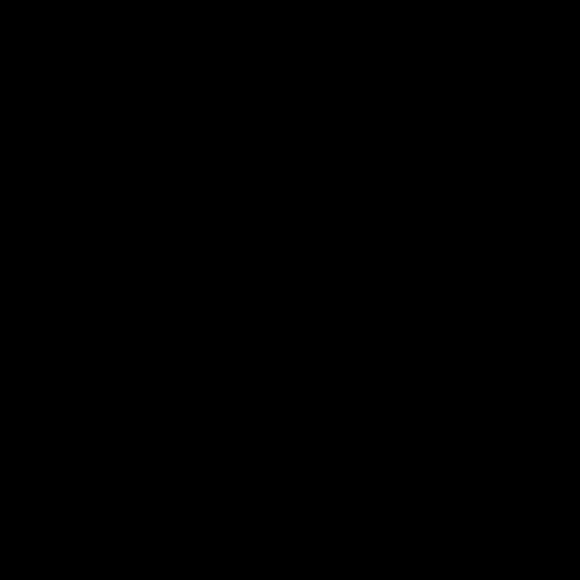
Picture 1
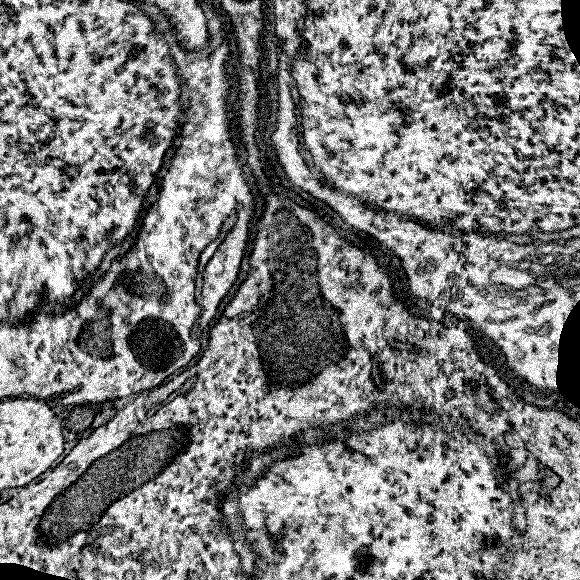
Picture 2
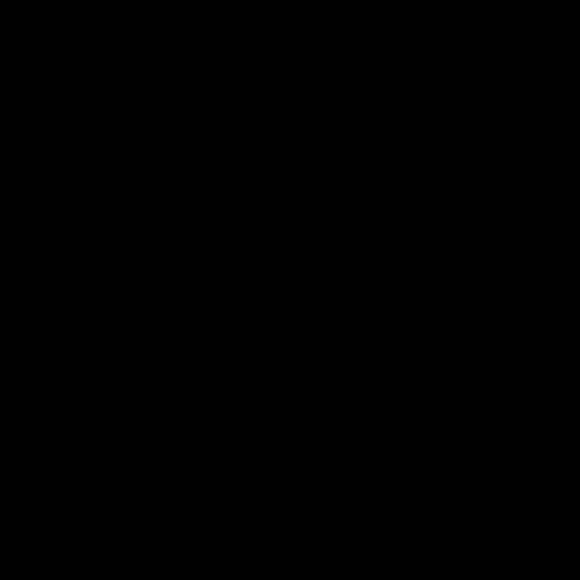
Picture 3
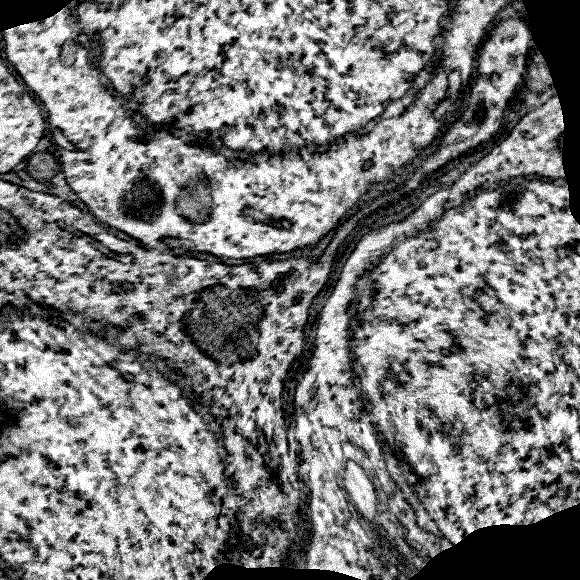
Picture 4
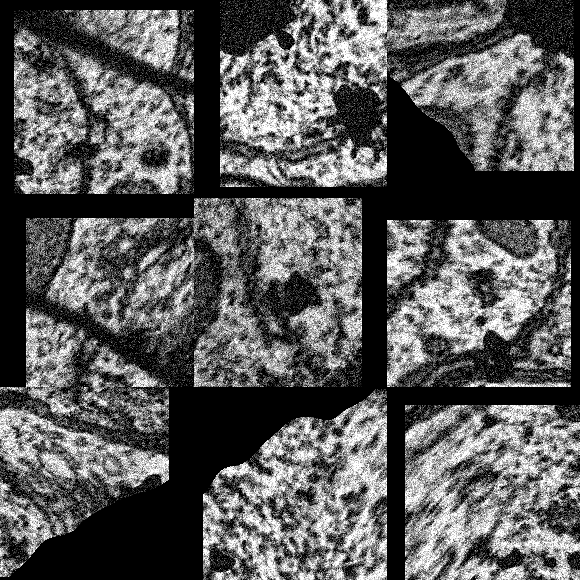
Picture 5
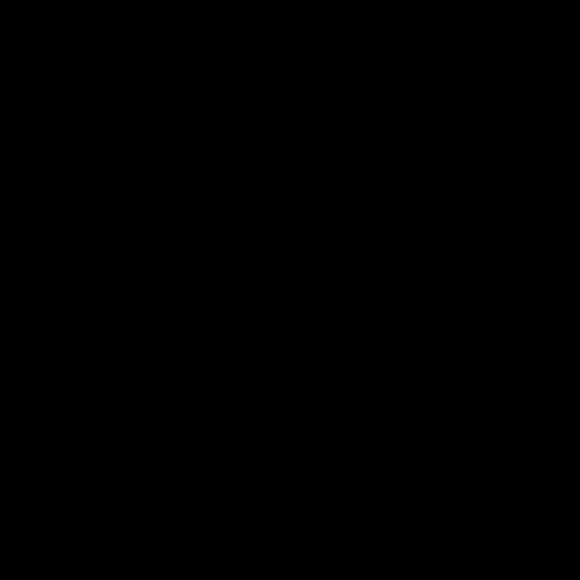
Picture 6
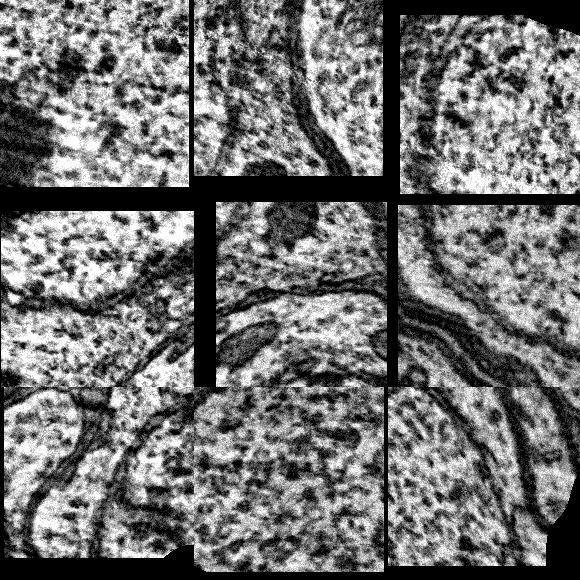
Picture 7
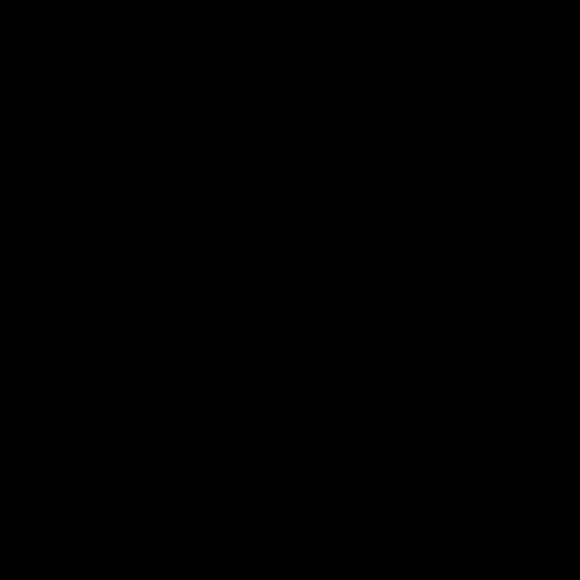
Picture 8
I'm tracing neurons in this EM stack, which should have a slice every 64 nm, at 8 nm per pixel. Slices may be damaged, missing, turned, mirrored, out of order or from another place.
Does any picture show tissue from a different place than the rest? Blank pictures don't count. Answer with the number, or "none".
none

